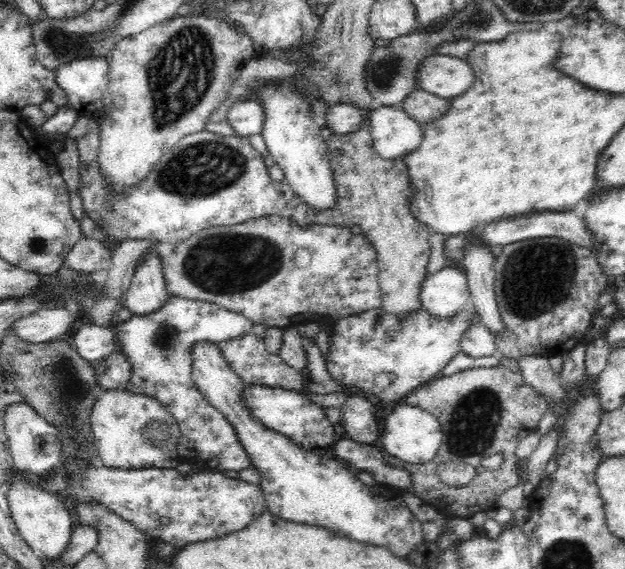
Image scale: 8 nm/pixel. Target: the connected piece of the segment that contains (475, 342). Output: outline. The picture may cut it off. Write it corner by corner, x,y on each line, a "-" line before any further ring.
477,319
468,324
467,330
462,334
460,347
461,352
473,358
498,355
494,336

